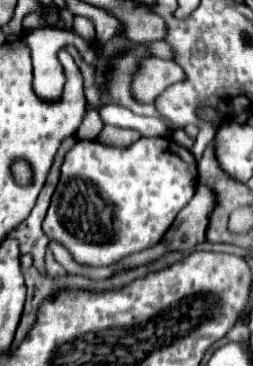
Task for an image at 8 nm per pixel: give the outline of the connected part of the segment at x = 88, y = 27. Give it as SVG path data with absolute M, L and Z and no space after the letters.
M75 17L75 21L73 21L73 31L75 31L77 35L81 35L83 39L89 39L89 41L95 39L95 27L93 27L93 23L91 23L89 19L85 19L85 17Z

